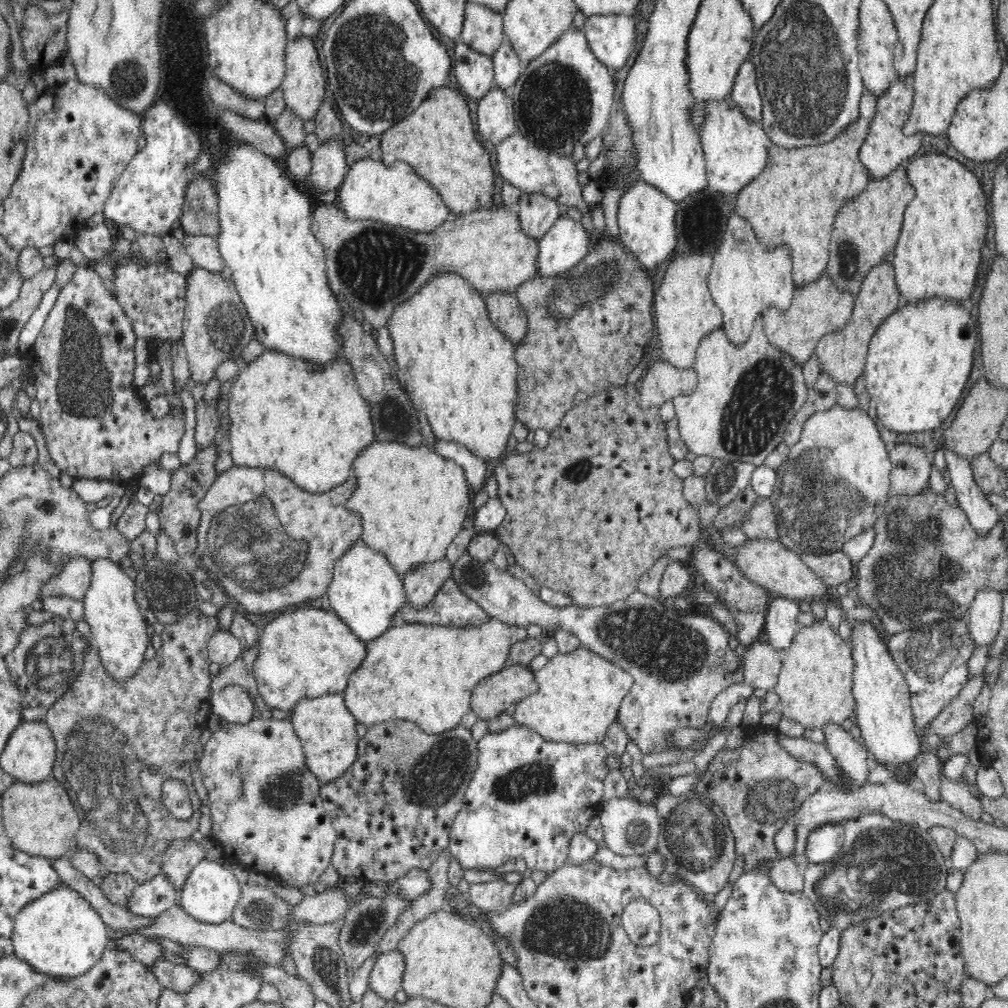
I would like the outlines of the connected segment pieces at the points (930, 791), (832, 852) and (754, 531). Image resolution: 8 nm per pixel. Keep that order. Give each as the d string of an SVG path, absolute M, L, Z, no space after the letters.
M926 749L916 762L916 777L923 782L923 793L930 800L941 800L941 778L944 763L939 760L935 749Z
M842 822L819 826L808 835L805 846L807 861L818 864L833 859L844 843L845 832Z
M758 497L742 526L749 540L779 540L771 498Z

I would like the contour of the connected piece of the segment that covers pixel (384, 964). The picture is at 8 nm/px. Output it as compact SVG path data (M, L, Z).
M397 948L378 956L368 980L370 990L385 1001L392 1000L400 990L405 968L404 957Z

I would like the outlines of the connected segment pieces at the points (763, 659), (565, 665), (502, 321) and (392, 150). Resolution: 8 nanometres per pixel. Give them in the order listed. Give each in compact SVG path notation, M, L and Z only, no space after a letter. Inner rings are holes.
M759 640L748 645L743 656L743 680L754 689L774 690L782 668L781 657L768 642Z
M582 646L572 652L558 652L534 673L538 690L515 703L511 712L517 724L535 730L550 742L603 741L624 696L634 684L632 675Z
M496 291L484 297L492 324L514 345L518 344L527 330L527 318L516 292Z
M452 83L432 91L432 96L428 96L412 116L394 124L381 135L381 161L386 166L396 160L408 163L418 176L438 191L456 217L479 208L494 208L492 196L496 178L490 154L476 138L466 97Z

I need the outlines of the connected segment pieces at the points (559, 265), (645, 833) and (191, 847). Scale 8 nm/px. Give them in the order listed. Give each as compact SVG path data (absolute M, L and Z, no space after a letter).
M560 215L539 240L536 275L552 278L575 267L591 250L580 221Z
M631 794L622 798L610 798L604 802L598 814L603 828L604 846L620 856L643 855L656 851L660 820L654 804L637 801Z
M191 837L174 838L168 844L168 852L164 852L162 858L162 871L176 887L178 894L194 866L206 858L204 851L201 844L196 843Z

